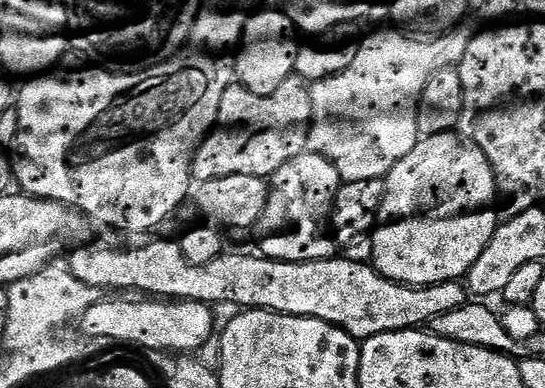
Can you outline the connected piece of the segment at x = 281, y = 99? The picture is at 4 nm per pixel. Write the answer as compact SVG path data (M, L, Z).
M292 75L271 96L257 96L242 87L241 84L231 83L228 90L224 90L224 98L220 98L218 123L214 131L203 140L202 145L194 153L192 176L199 185L205 186L210 180L228 178L234 174L260 176L269 178L273 176L284 162L292 162L300 153L307 151L310 138L310 119L312 118L312 98L307 81Z

